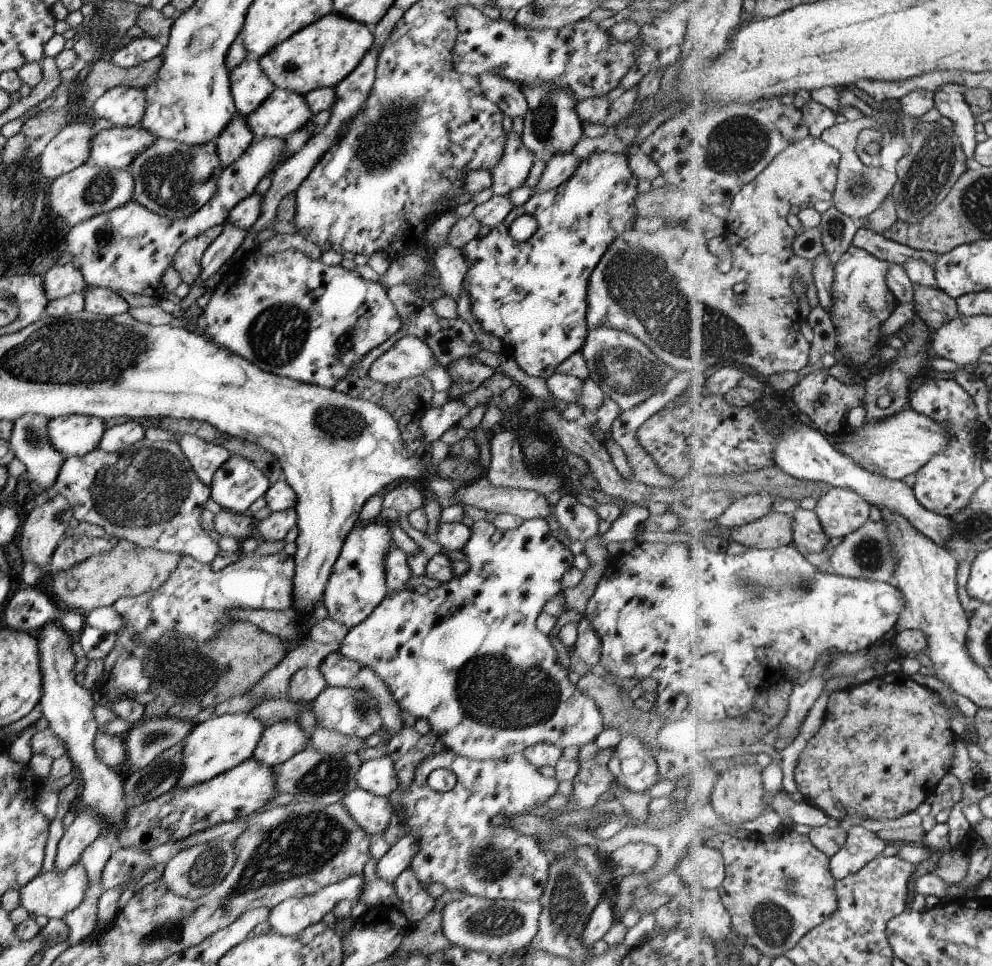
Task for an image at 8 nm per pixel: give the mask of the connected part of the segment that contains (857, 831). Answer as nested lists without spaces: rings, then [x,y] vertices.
[[[853,826],[848,832],[847,844],[830,858],[830,868],[837,880],[860,872],[869,862],[881,856],[885,840],[865,826]]]

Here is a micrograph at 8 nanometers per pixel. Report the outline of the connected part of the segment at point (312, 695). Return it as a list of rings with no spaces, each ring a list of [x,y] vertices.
[[[305,667],[291,676],[288,685],[290,699],[310,703],[325,690],[325,680],[318,669]]]

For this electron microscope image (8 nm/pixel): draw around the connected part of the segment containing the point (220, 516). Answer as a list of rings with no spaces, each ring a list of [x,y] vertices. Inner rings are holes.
[[[219,510],[213,516],[213,528],[220,537],[233,538],[240,543],[249,536],[255,536],[257,520],[250,518],[246,513],[236,514],[227,510]]]

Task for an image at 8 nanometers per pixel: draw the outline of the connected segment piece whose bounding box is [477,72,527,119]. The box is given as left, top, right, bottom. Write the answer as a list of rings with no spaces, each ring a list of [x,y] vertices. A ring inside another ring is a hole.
[[[479,74],[477,76],[479,88],[494,106],[501,110],[502,115],[510,119],[522,118],[527,112],[527,104],[520,92],[520,87],[513,82],[497,76],[497,74]]]

